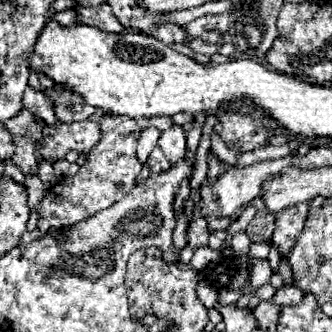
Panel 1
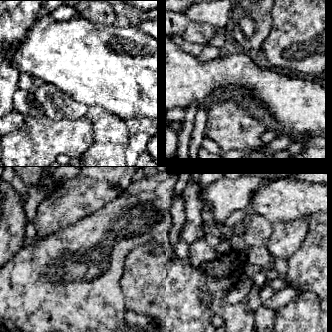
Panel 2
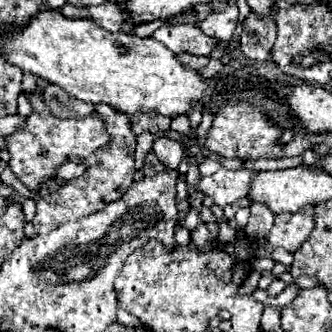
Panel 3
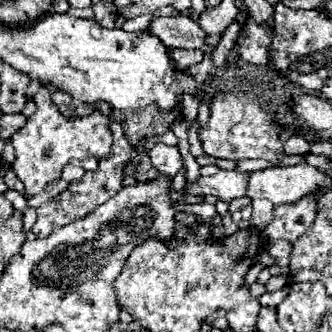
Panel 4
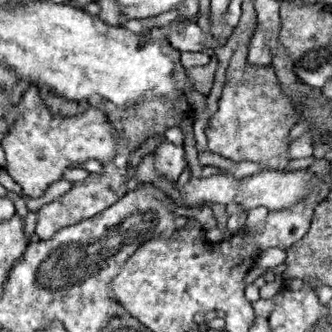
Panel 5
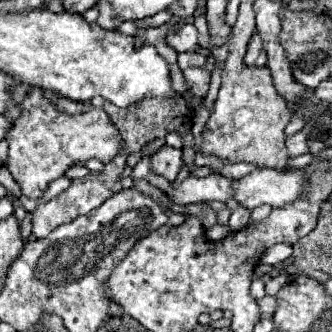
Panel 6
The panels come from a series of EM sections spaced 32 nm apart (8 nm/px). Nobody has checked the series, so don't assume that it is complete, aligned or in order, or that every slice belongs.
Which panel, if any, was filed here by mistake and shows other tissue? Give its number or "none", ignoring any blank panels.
none

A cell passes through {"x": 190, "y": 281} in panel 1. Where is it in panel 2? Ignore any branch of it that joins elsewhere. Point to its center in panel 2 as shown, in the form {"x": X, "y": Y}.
{"x": 168, "y": 296}

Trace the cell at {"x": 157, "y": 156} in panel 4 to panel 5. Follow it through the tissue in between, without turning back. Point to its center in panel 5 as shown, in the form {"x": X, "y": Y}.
{"x": 170, "y": 159}

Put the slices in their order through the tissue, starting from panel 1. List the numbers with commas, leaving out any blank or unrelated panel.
1, 2, 3, 4, 5, 6

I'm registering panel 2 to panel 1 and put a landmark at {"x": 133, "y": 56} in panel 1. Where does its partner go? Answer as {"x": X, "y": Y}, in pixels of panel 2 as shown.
{"x": 127, "y": 51}

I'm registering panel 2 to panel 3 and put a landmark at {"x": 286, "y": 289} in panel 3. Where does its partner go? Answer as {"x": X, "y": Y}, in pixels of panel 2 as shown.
{"x": 278, "y": 294}

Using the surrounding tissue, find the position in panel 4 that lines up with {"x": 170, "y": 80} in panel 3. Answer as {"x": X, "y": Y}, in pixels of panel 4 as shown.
{"x": 166, "y": 76}

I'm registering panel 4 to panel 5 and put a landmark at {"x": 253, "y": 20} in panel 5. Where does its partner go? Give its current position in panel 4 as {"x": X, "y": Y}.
{"x": 247, "y": 20}

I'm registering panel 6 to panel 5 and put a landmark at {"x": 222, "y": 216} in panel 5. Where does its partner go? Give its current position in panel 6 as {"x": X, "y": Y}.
{"x": 223, "y": 214}

